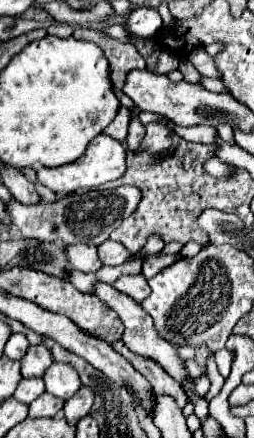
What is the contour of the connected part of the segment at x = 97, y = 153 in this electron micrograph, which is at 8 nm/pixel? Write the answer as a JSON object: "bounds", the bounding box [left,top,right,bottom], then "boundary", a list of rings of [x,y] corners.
{"bounds":[37,133,127,197],"boundary":[[[101,133],[89,143],[85,157],[79,157],[77,161],[63,165],[63,167],[57,167],[57,169],[39,169],[37,177],[45,187],[49,187],[51,191],[55,191],[61,197],[61,195],[67,195],[71,191],[79,189],[79,187],[99,187],[103,183],[111,183],[111,181],[119,179],[121,175],[125,175],[125,169],[127,169],[125,157],[127,157],[125,143]]]}

